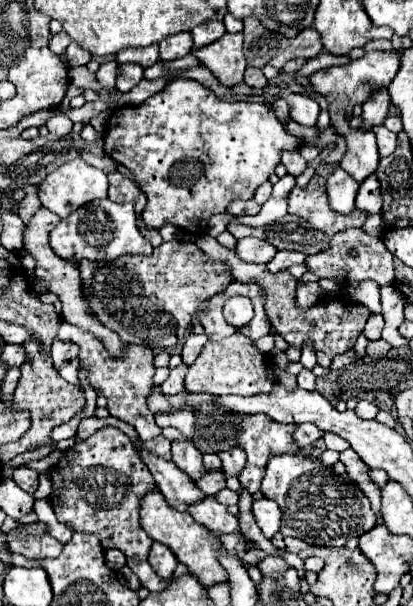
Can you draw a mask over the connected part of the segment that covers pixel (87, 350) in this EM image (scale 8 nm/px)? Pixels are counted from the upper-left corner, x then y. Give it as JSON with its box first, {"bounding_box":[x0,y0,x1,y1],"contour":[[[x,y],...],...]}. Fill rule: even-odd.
{"bounding_box":[57,322,161,440],"contour":[[[61,322],[57,338],[71,340],[81,348],[79,350],[79,370],[83,370],[87,374],[91,388],[97,394],[103,394],[107,398],[107,410],[111,416],[121,418],[121,420],[129,422],[131,426],[135,426],[141,440],[151,440],[161,434],[161,428],[155,424],[155,418],[145,404],[145,396],[153,386],[151,378],[155,374],[153,350],[149,346],[127,344],[127,346],[123,346],[119,356],[111,356],[97,336],[93,336],[91,332],[83,330],[83,328],[77,328],[75,324],[67,324],[67,322]]]}

